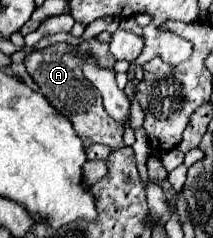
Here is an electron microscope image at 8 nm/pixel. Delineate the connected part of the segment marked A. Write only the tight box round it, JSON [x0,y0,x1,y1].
[25,44,123,150]

